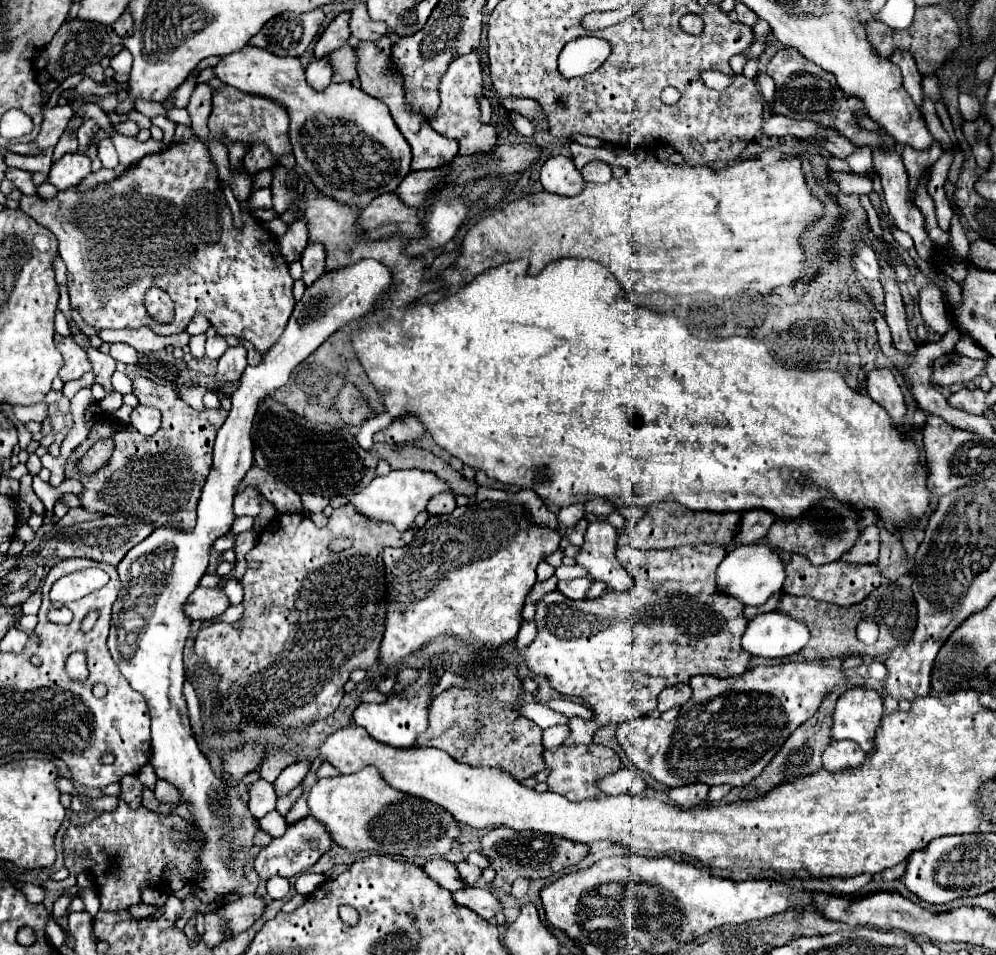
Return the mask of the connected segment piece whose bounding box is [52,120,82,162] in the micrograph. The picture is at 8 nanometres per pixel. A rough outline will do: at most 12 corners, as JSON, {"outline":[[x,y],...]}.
{"outline":[[70,120],[58,140],[52,162],[78,150],[76,130],[82,120]]}

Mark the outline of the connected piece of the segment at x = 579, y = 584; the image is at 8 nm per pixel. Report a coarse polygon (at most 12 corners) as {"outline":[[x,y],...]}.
{"outline":[[590,578],[558,582],[556,590],[572,600],[584,600]]}

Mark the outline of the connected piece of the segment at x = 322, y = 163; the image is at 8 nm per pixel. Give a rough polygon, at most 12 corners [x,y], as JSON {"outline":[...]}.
{"outline":[[246,44],[212,68],[290,114],[296,164],[364,208],[410,172],[388,106]]}

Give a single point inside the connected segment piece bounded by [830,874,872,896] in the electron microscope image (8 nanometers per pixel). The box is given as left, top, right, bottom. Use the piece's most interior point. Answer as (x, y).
(851, 886)

